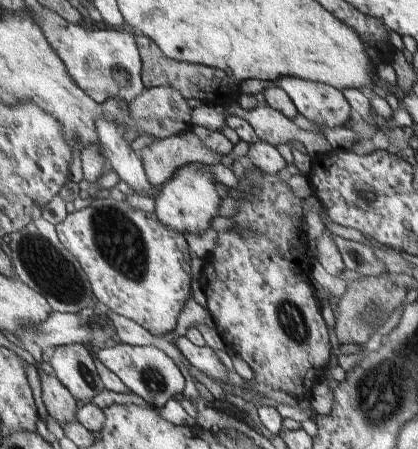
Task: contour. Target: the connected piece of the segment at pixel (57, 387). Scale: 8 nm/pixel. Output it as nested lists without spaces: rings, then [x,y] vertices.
[[[44,371],[39,373],[41,378],[41,390],[43,403],[47,412],[61,424],[76,422],[77,406],[79,403],[73,398],[73,394],[53,375],[48,375]]]

